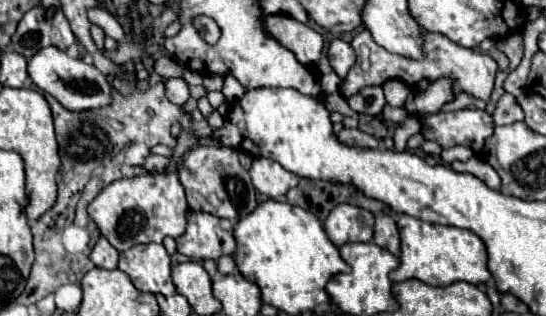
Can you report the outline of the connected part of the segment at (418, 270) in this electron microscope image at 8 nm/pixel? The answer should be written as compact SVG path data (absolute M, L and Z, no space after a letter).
M400 215L398 229L402 239L402 255L400 255L400 267L390 273L392 281L418 279L434 287L448 287L456 281L468 281L478 285L486 283L492 277L488 271L486 245L472 231L460 227L432 225L410 215Z

